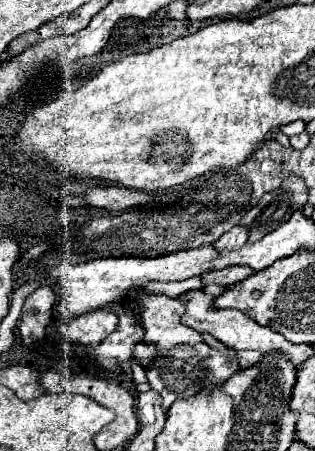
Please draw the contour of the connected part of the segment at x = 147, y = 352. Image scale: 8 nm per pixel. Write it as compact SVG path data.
M138 342L138 344L134 346L134 350L132 350L132 356L138 358L138 362L146 368L146 366L152 364L152 360L158 356L158 352L154 350L154 346L146 346L146 344Z

